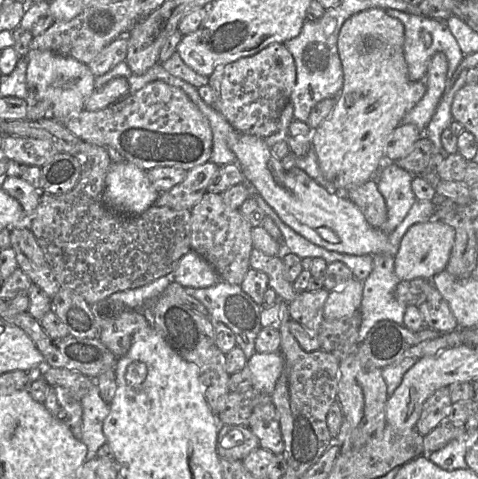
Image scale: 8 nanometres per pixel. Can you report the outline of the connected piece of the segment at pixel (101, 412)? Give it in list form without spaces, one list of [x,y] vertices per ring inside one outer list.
[[[96,383],[80,402],[83,409],[81,441],[87,446],[86,462],[95,458],[100,446],[106,443],[102,425],[109,413],[109,405],[101,398]]]

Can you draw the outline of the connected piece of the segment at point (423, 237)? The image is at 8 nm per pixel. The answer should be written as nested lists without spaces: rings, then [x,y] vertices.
[[[437,220],[417,223],[404,234],[394,255],[394,272],[400,281],[421,278],[430,281],[432,277],[446,269],[455,240],[455,230]]]

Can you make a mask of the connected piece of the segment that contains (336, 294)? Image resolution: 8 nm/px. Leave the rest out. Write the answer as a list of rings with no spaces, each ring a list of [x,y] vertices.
[[[355,278],[329,292],[323,308],[324,320],[336,320],[359,312],[362,294],[363,282]]]

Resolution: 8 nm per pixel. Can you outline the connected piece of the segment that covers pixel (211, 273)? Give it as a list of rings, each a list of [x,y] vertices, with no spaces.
[[[194,250],[181,258],[173,275],[174,281],[184,288],[207,288],[220,280],[214,269]]]

